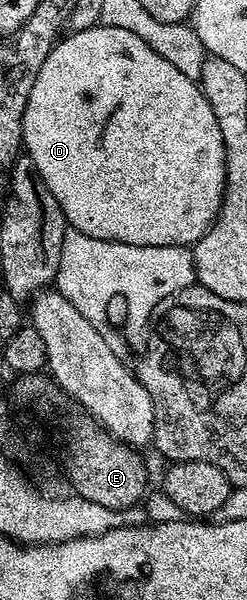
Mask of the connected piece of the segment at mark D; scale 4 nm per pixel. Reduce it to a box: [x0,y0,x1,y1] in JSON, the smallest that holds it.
[22,25,226,248]

